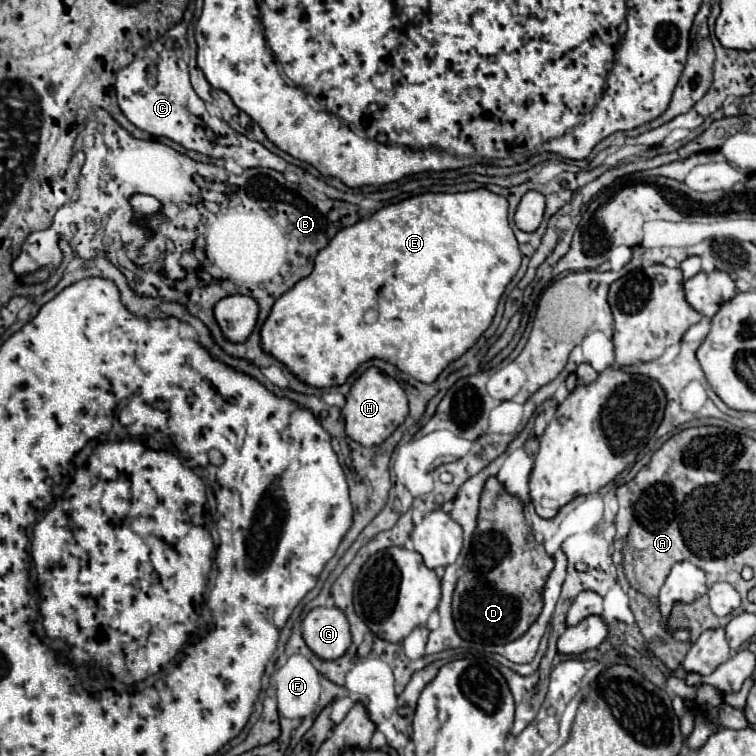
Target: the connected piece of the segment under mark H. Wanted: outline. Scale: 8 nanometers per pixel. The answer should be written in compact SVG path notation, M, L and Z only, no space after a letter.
M368 368L350 388L346 396L346 406L342 408L342 416L346 422L346 434L354 442L362 446L378 446L408 416L408 398L394 378L382 374L378 368Z

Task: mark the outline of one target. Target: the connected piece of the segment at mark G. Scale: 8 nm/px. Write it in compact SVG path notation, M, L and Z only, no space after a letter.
M314 608L302 622L306 646L322 660L340 658L352 644L350 624L338 608Z

